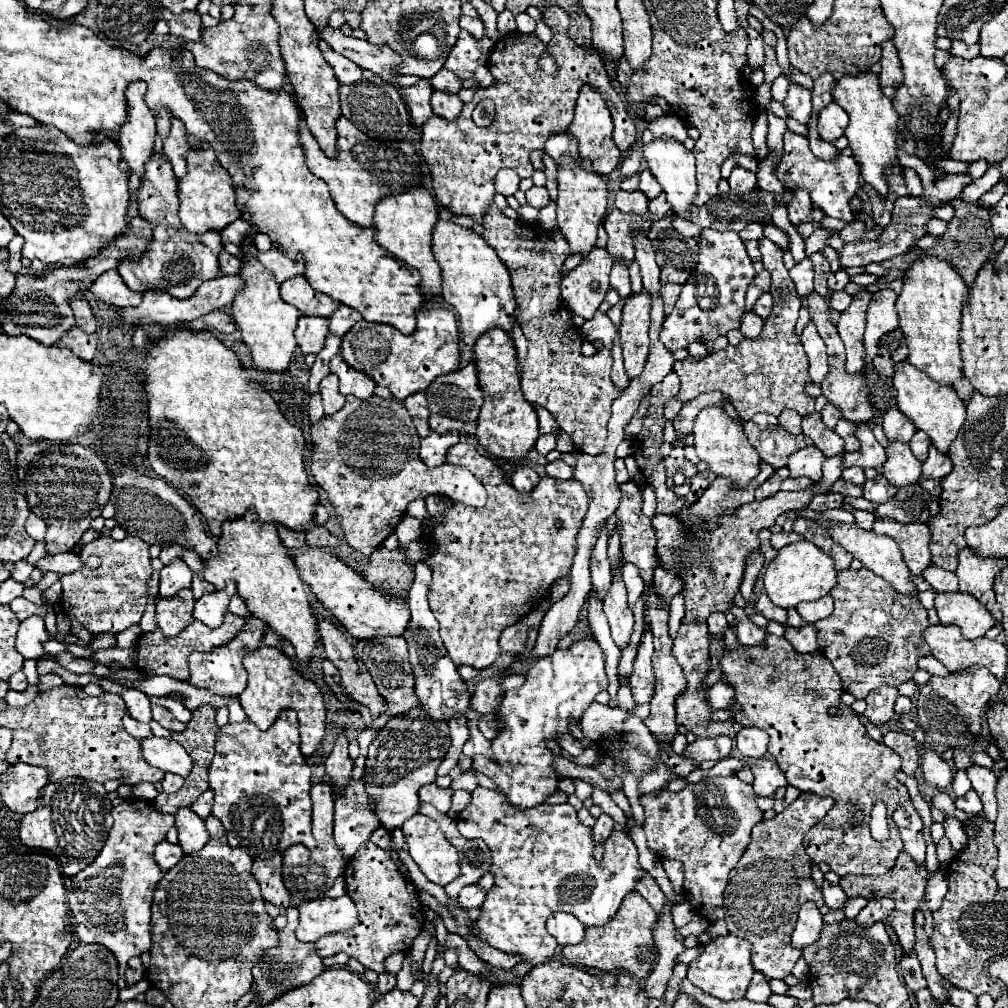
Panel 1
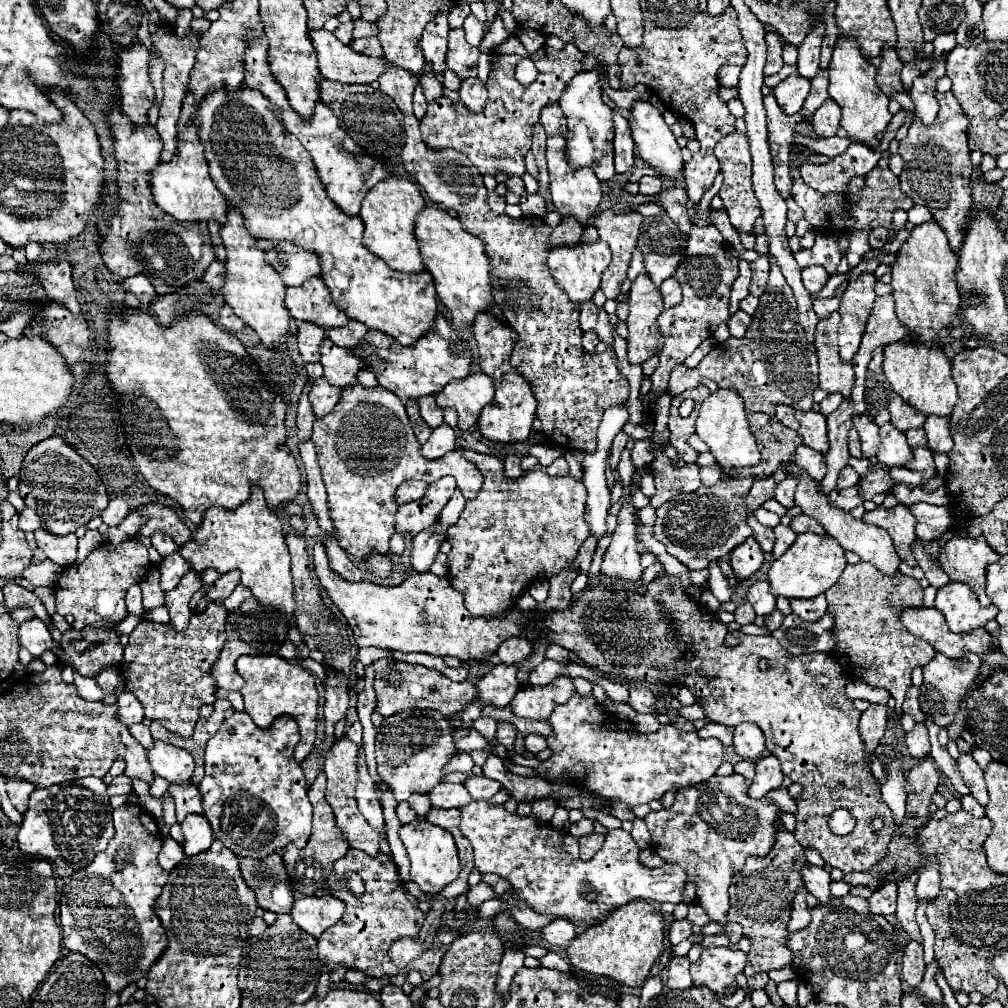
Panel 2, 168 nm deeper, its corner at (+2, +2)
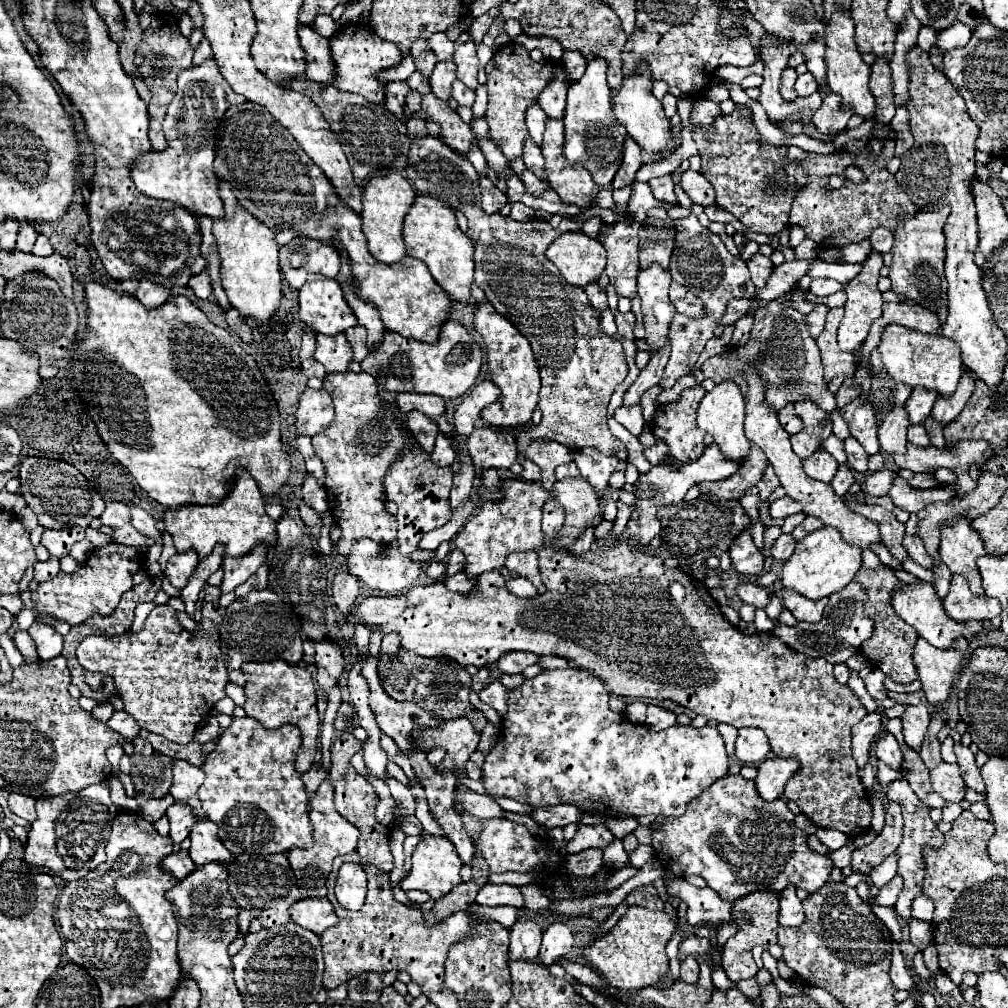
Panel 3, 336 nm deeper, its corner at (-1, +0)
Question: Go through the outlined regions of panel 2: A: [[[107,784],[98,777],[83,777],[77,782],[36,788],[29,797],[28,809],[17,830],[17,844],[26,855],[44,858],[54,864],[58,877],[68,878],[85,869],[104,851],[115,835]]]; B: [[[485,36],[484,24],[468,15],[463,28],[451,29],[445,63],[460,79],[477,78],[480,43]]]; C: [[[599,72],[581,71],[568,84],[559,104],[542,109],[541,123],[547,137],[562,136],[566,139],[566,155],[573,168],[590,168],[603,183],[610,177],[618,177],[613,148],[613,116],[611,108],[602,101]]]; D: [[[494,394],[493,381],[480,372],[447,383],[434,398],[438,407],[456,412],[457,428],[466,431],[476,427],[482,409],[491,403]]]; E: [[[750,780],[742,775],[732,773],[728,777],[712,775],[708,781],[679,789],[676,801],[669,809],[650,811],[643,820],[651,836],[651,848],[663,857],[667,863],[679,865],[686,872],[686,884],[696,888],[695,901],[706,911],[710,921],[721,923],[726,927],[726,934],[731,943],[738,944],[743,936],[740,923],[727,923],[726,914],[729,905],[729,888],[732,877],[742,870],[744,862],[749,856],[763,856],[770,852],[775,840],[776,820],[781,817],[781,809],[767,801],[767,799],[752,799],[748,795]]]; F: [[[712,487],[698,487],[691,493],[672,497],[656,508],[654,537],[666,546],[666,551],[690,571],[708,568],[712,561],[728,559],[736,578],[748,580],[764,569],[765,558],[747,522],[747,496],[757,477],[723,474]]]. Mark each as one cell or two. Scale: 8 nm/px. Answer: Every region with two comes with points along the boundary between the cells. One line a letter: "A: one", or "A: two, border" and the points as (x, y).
A: one
B: two, border (463, 28), (465, 39), (470, 44), (478, 46)
C: two, border (559, 104), (566, 122), (566, 136)
D: one
E: one
F: two, border (752, 536), (748, 536), (738, 544), (728, 554), (728, 558)

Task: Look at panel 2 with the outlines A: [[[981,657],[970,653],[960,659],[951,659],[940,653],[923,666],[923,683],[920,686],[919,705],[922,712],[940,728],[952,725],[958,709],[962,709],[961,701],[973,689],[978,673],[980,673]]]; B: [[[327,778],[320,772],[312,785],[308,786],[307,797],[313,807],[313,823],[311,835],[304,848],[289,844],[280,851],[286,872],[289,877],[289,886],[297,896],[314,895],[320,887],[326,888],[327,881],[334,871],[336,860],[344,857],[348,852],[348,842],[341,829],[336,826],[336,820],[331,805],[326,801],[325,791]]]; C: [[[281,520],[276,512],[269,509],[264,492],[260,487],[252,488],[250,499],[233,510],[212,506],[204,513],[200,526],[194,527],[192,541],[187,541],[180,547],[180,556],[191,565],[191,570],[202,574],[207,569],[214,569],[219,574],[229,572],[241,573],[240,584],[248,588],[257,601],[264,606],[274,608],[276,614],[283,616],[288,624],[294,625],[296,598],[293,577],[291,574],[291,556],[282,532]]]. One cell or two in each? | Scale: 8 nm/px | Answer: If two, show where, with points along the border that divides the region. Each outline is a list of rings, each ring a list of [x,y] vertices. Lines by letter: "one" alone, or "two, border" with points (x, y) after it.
A: one
B: one
C: one

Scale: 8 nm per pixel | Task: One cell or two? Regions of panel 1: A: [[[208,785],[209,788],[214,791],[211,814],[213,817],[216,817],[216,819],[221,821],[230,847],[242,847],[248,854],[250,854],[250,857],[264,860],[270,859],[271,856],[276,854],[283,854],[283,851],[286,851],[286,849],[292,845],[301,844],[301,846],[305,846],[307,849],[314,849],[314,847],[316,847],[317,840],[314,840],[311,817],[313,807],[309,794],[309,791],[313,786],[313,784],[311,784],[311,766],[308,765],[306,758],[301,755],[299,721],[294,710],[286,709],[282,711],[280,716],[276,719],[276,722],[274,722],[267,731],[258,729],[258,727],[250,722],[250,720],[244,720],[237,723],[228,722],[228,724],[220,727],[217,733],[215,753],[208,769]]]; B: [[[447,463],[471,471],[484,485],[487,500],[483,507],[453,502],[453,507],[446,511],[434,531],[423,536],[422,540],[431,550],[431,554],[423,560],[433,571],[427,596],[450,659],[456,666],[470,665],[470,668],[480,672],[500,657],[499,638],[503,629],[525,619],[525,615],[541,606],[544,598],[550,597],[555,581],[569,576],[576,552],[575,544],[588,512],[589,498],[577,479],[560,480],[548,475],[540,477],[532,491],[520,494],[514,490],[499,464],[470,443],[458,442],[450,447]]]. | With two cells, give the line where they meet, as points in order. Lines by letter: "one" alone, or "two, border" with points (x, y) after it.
A: one
B: one

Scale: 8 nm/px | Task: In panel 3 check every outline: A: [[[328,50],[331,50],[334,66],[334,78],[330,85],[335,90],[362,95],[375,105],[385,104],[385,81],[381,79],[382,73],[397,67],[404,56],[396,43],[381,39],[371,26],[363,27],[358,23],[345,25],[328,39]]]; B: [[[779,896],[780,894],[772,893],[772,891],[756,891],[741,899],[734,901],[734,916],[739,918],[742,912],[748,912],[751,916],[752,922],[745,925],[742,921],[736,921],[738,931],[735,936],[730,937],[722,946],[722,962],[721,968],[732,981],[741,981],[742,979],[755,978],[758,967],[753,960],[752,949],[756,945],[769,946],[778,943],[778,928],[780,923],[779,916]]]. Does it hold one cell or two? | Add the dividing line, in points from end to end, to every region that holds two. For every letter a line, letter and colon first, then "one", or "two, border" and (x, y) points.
A: one
B: one

